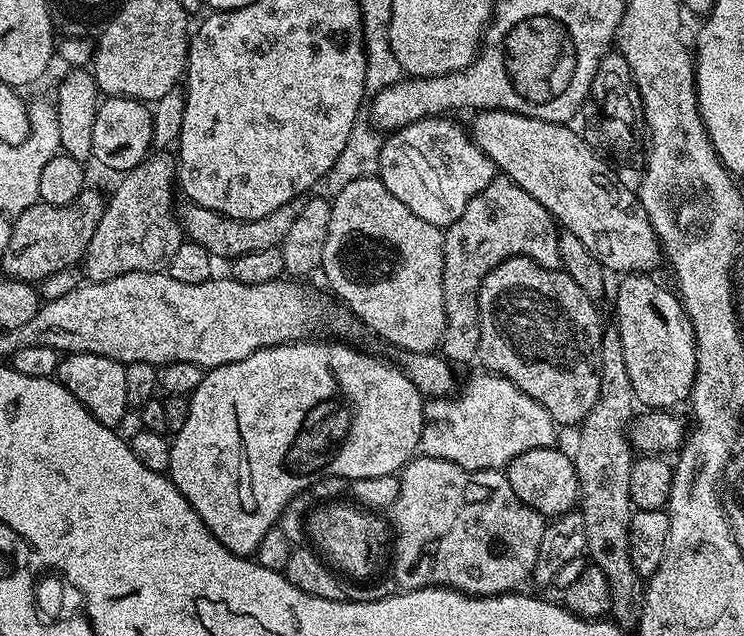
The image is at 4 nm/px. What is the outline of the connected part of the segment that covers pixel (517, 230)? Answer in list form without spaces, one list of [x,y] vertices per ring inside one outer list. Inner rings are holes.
[[[497,174],[492,179],[490,186],[482,190],[474,198],[470,198],[470,206],[462,210],[462,218],[454,222],[449,228],[443,229],[444,233],[444,269],[442,270],[442,294],[446,302],[446,327],[444,327],[444,339],[442,341],[442,352],[453,365],[468,364],[475,361],[478,356],[478,342],[480,341],[480,307],[478,296],[480,287],[490,274],[504,260],[512,256],[525,256],[544,268],[560,268],[560,255],[558,254],[558,238],[560,232],[552,215],[522,186],[518,186],[509,176]]]

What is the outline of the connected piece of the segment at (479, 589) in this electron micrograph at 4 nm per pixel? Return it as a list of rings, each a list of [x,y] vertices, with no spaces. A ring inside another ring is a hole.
[[[420,454],[408,461],[399,473],[400,493],[394,498],[390,515],[390,536],[396,539],[396,557],[392,560],[390,575],[396,581],[396,587],[400,592],[413,592],[419,588],[453,588],[456,592],[467,592],[470,596],[502,596],[517,591],[519,584],[529,583],[534,562],[538,562],[538,546],[542,546],[542,534],[544,533],[545,517],[541,516],[538,510],[526,506],[518,494],[510,486],[507,475],[503,471],[487,468],[471,472],[454,462],[446,462],[442,458],[430,458]]]

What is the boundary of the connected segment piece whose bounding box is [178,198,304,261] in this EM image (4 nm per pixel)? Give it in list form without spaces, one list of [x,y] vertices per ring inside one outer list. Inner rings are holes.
[[[297,198],[286,202],[286,206],[278,206],[278,210],[265,214],[263,218],[239,220],[230,218],[226,214],[218,214],[214,210],[206,210],[206,206],[184,202],[184,205],[179,205],[178,215],[180,227],[183,228],[185,237],[191,243],[202,246],[211,255],[221,255],[233,261],[242,254],[255,254],[258,250],[279,248],[303,206],[304,200]]]

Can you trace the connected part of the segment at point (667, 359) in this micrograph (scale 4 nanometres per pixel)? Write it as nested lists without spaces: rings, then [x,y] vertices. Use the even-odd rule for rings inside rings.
[[[628,274],[623,277],[624,280],[621,282],[620,285],[617,286],[616,288],[616,320],[615,323],[618,325],[620,329],[620,333],[622,334],[622,354],[626,354],[626,371],[630,373],[630,382],[634,386],[634,394],[636,395],[636,400],[639,401],[639,403],[644,403],[645,405],[643,406],[645,409],[648,410],[672,410],[675,409],[675,404],[680,404],[689,399],[692,394],[692,383],[694,382],[694,374],[696,373],[696,339],[694,338],[694,330],[692,329],[692,323],[688,321],[688,316],[687,314],[684,313],[684,305],[681,304],[680,302],[680,297],[677,295],[675,291],[671,287],[668,288],[663,288],[662,285],[659,284],[658,281],[656,280],[651,280],[653,277],[648,274]]]

